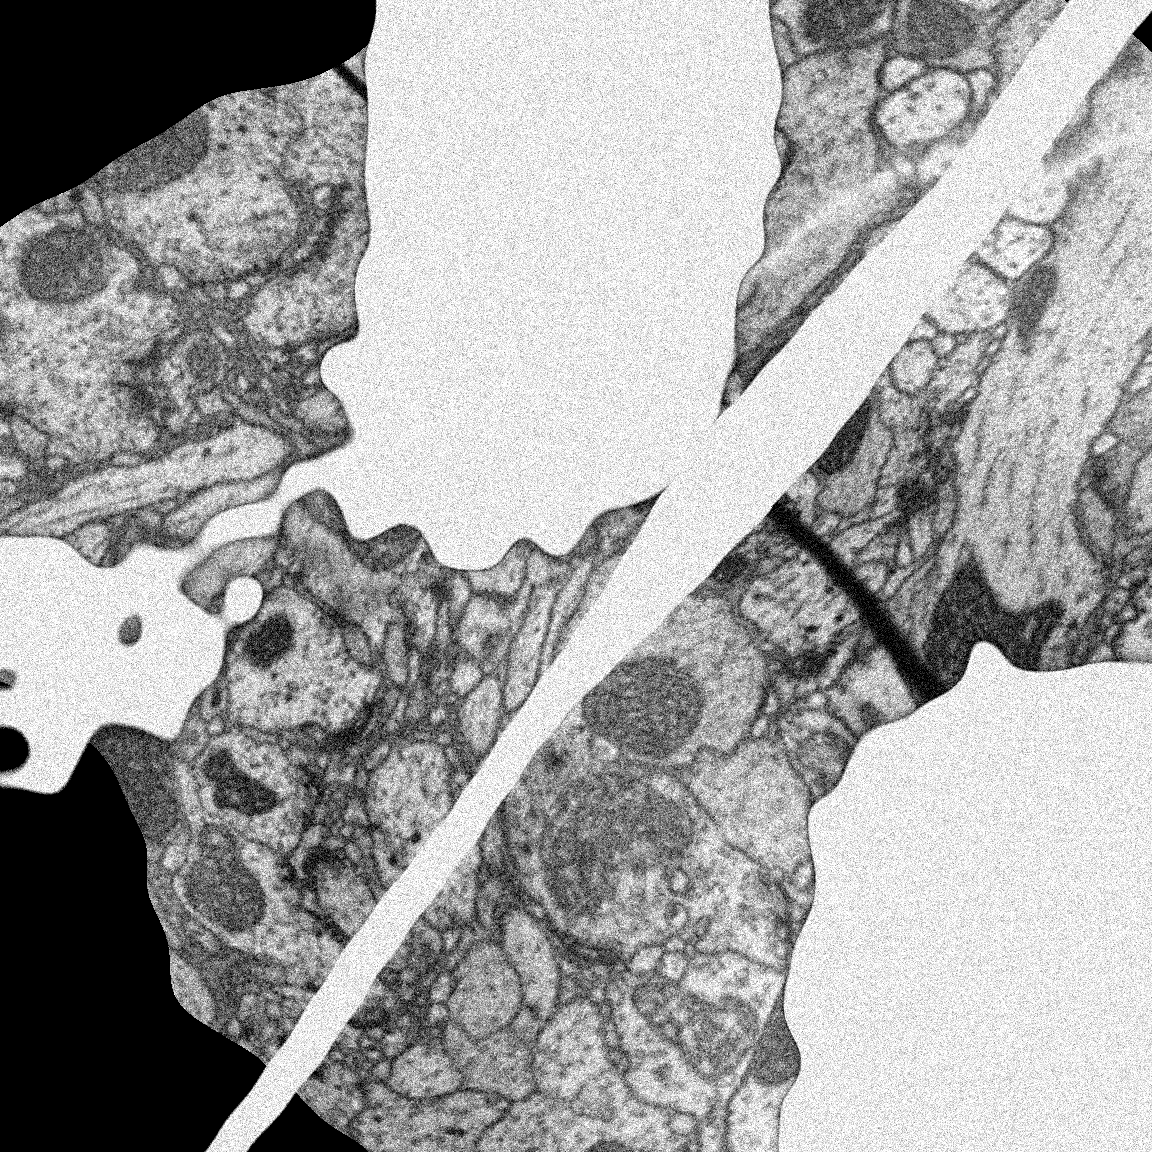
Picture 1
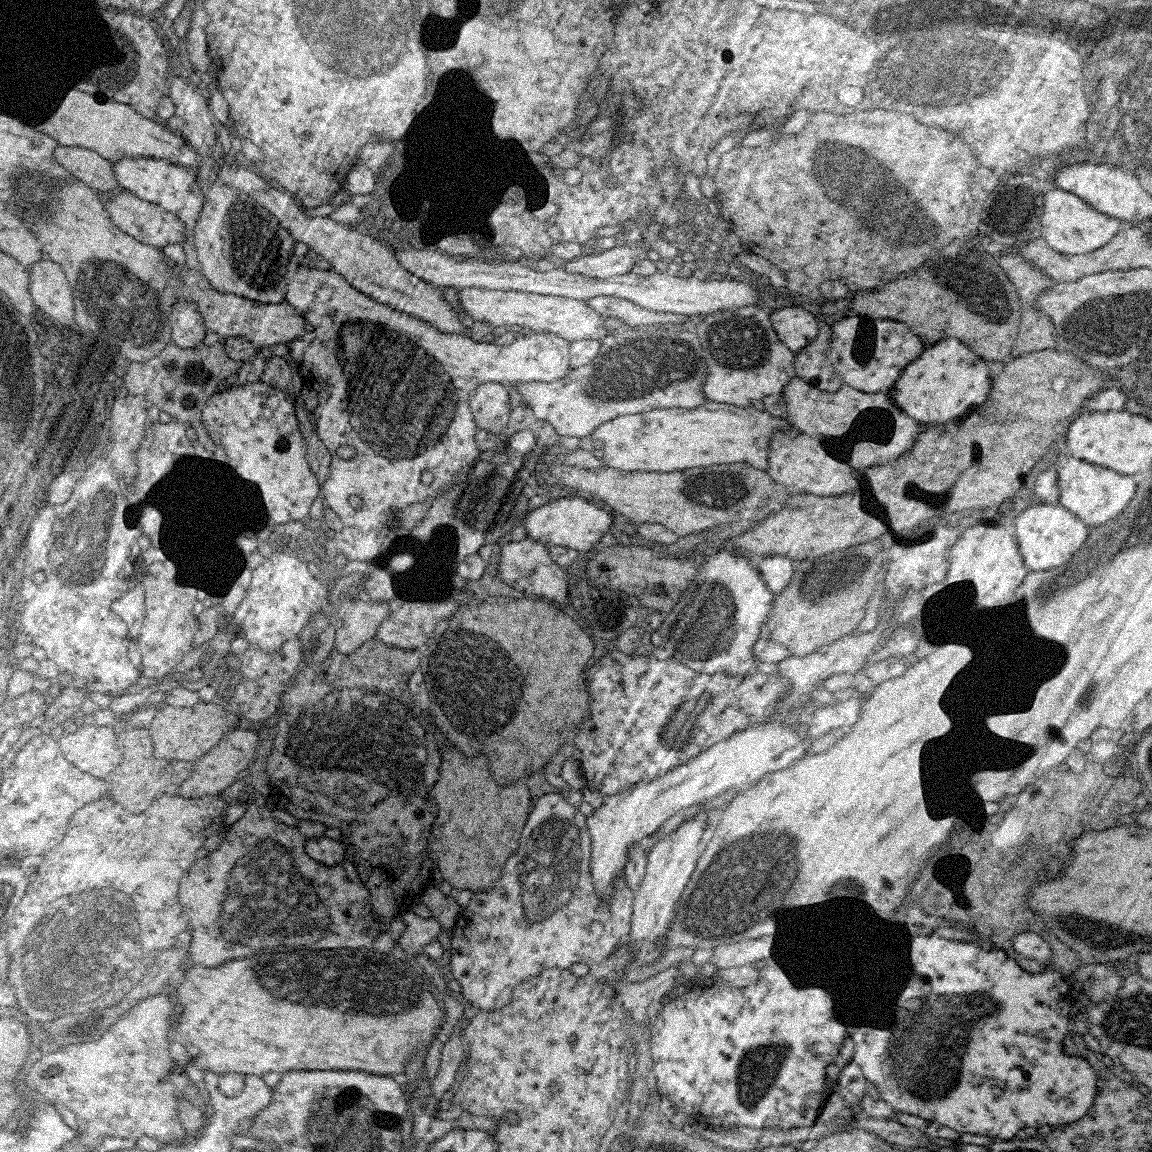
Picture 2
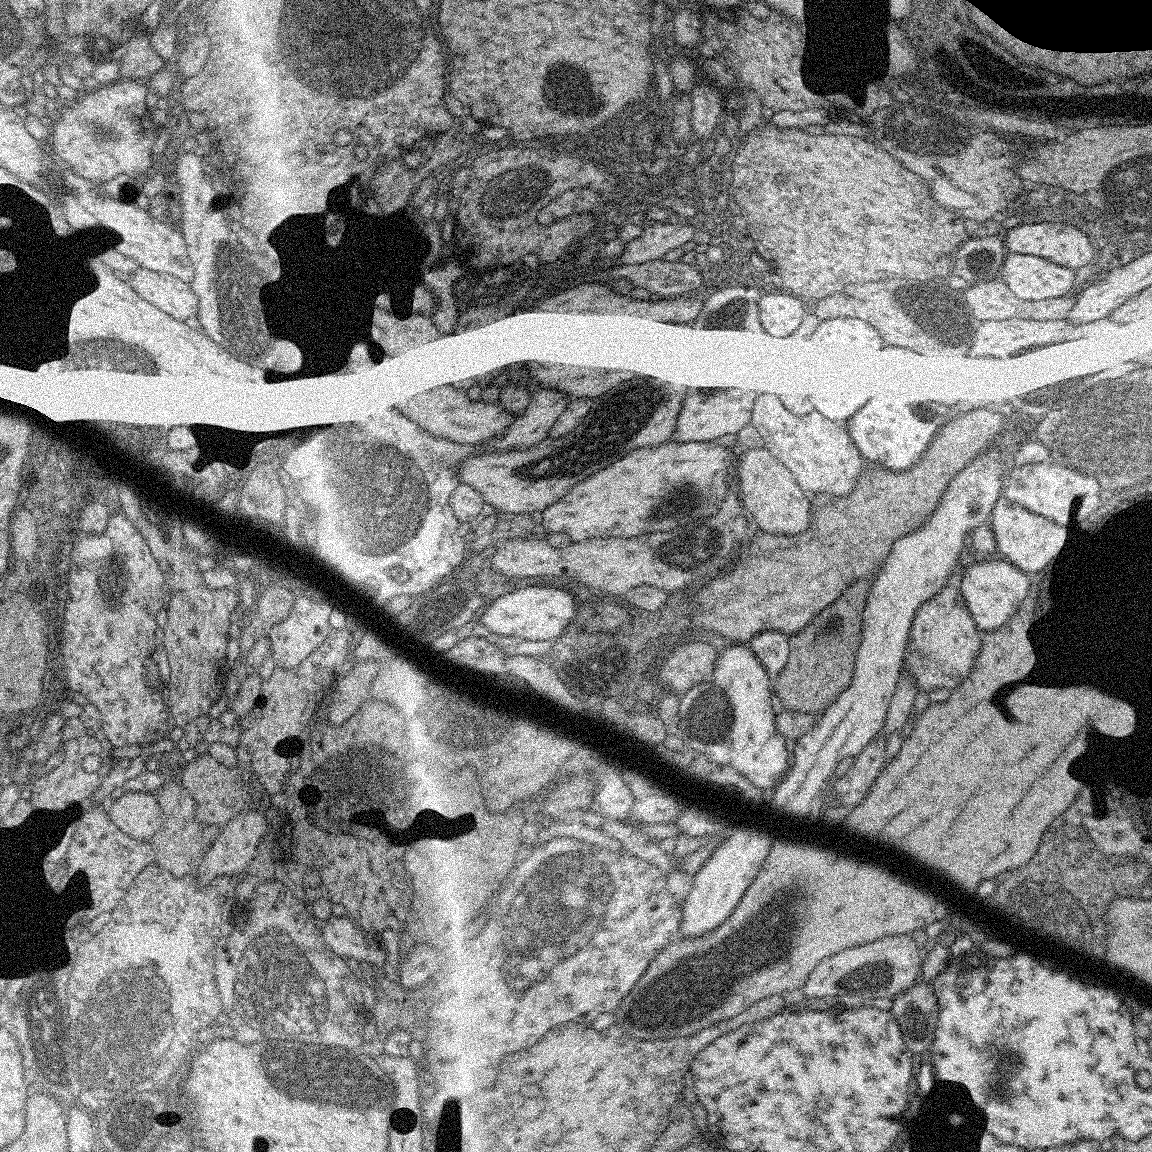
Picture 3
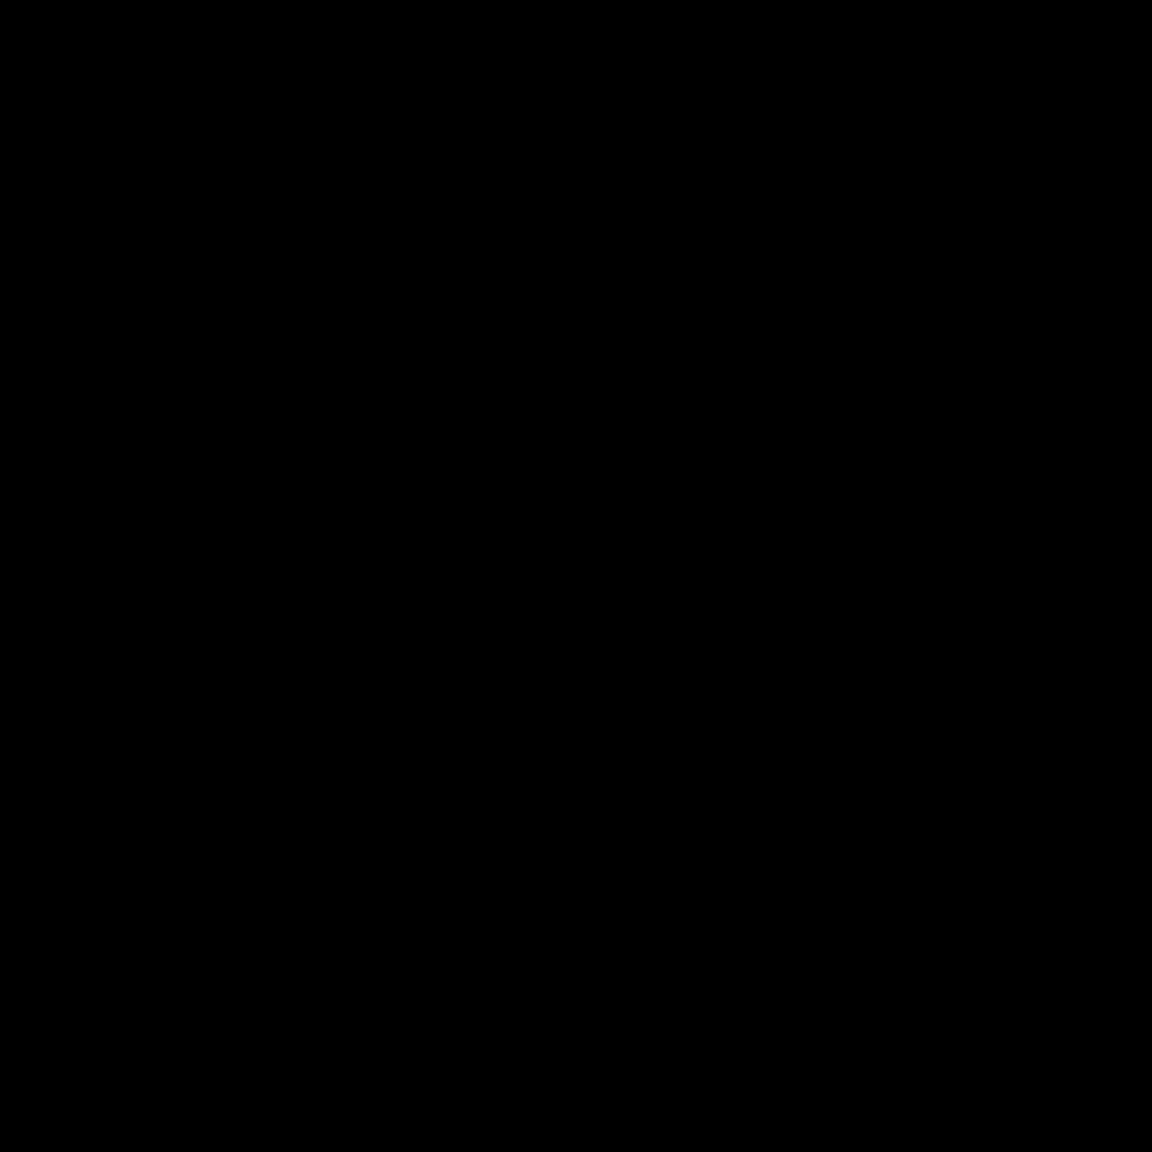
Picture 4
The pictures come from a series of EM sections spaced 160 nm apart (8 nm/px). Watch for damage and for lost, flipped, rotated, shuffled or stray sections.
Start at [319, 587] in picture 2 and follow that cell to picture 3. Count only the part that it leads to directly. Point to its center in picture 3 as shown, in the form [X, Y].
[308, 624]

